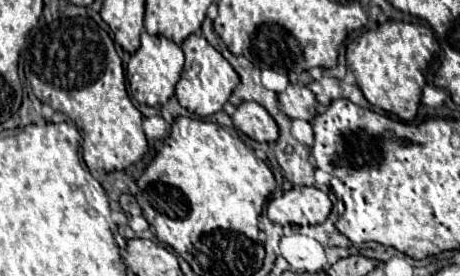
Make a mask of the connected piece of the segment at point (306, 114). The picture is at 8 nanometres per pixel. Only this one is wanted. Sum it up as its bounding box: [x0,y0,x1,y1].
[279,84,317,122]

